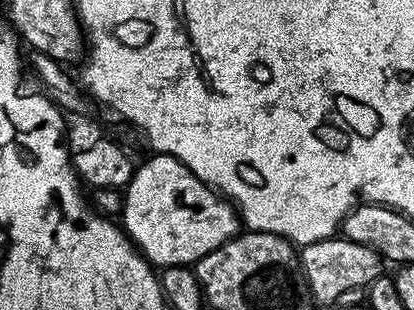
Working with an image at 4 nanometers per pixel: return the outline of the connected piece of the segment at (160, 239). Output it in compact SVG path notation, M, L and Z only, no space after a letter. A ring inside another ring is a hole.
M153 154L150 157L134 167L131 182L123 190L119 217L130 240L150 264L193 266L238 235L238 213L220 192L191 174L173 156Z

